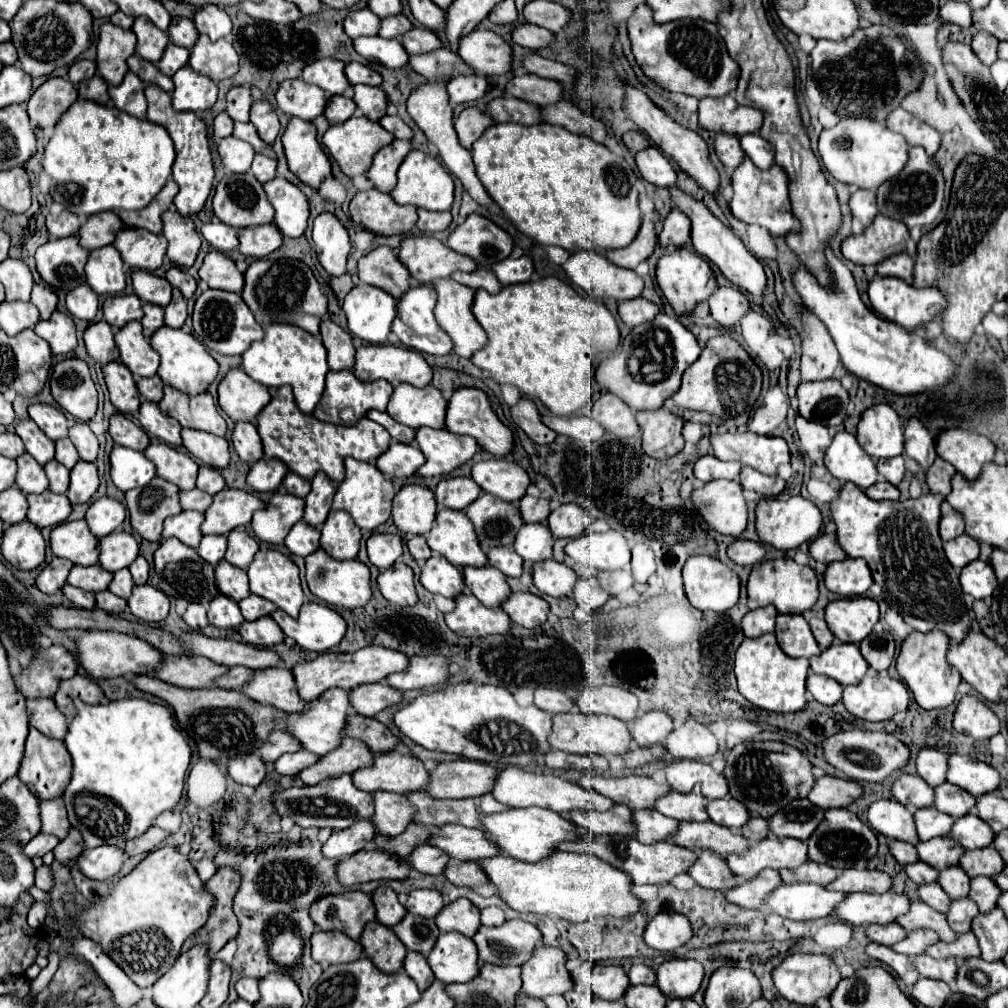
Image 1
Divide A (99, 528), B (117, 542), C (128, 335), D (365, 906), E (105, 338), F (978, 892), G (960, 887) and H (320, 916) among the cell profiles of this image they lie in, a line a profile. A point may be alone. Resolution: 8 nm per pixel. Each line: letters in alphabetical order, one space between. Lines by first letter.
A
B
C
D H
E
F
G

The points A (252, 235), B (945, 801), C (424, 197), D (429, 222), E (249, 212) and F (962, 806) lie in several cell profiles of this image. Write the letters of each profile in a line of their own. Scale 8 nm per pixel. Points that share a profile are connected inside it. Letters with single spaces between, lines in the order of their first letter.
A
B F
C
D
E

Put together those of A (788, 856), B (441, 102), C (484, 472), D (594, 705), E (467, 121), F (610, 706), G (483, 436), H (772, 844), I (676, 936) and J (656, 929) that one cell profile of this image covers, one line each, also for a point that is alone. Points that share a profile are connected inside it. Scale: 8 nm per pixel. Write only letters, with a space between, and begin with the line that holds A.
A H
B
C
D F
E
G
I J

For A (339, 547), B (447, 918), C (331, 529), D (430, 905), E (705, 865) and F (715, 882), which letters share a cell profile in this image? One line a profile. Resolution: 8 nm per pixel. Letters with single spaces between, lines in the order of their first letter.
A C
B
D
E F

